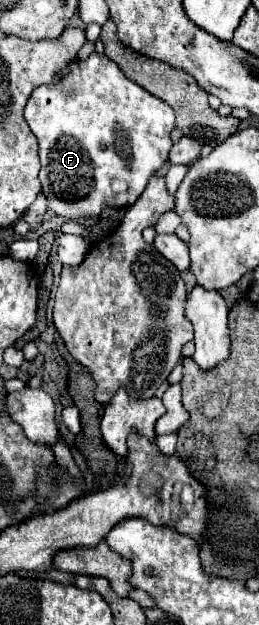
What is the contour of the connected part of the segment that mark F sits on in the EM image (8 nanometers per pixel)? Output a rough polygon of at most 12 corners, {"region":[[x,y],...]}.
{"region":[[104,54],[32,92],[54,214],[128,206],[174,110]]}

